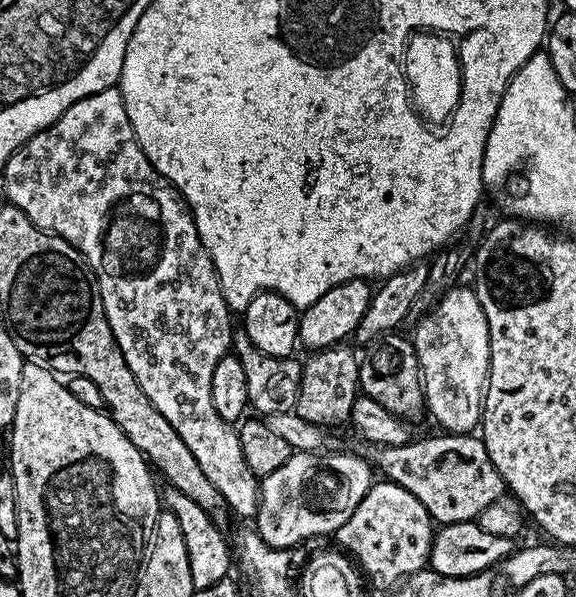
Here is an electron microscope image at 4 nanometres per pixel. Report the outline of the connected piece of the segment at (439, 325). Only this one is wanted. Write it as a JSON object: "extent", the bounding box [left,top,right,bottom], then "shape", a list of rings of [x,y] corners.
{"extent":[412,288,490,434],"shape":[[[473,288],[450,289],[430,313],[420,319],[412,329],[412,340],[418,370],[422,373],[422,386],[426,396],[426,409],[448,433],[473,434],[482,423],[482,400],[486,394],[486,380],[490,374],[490,336],[488,319],[484,319],[484,307],[476,299]]]}

